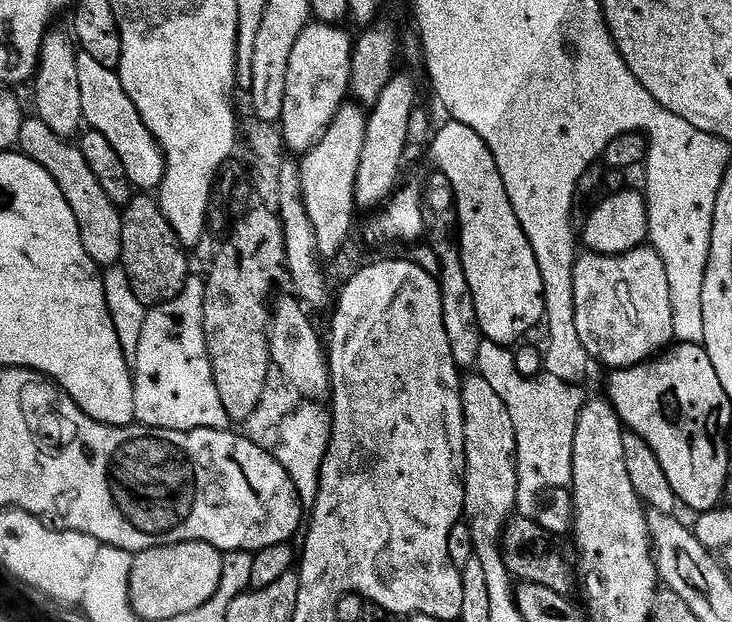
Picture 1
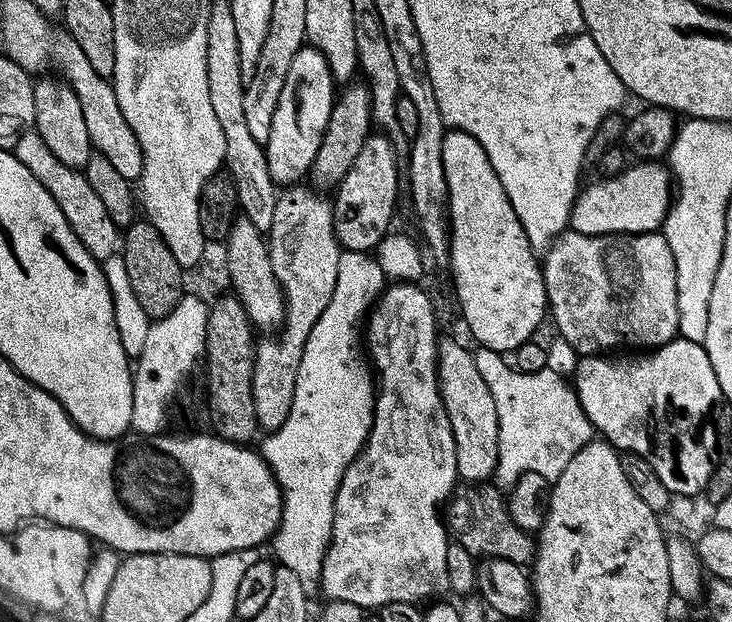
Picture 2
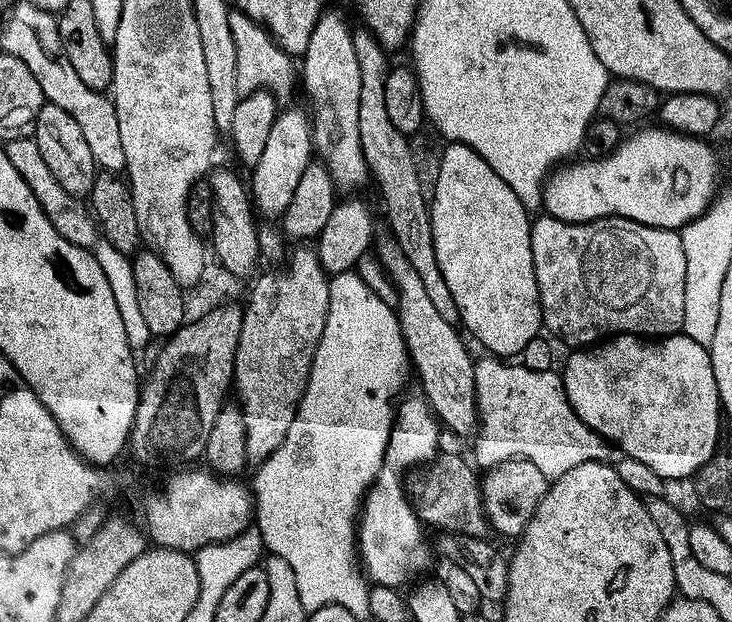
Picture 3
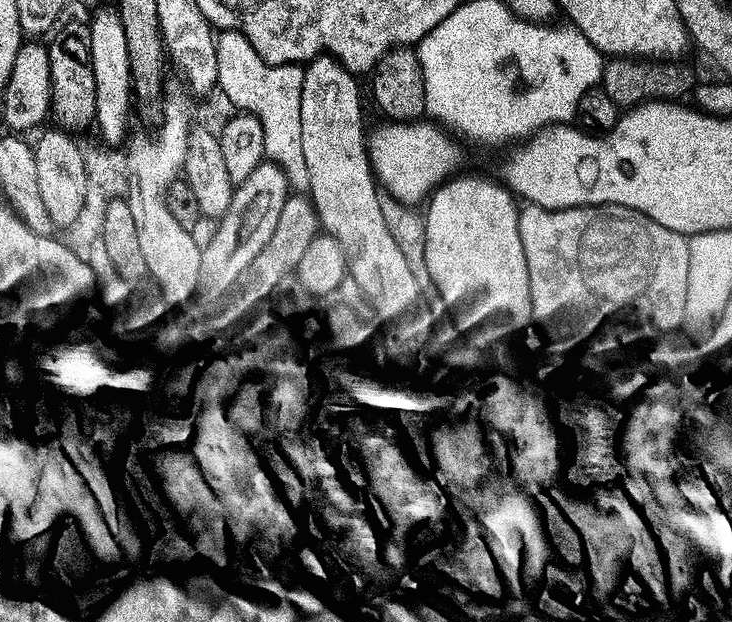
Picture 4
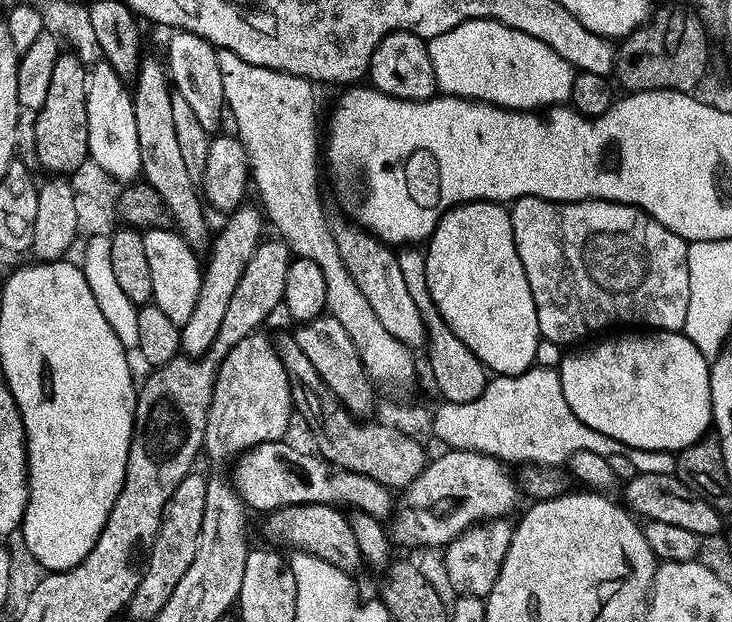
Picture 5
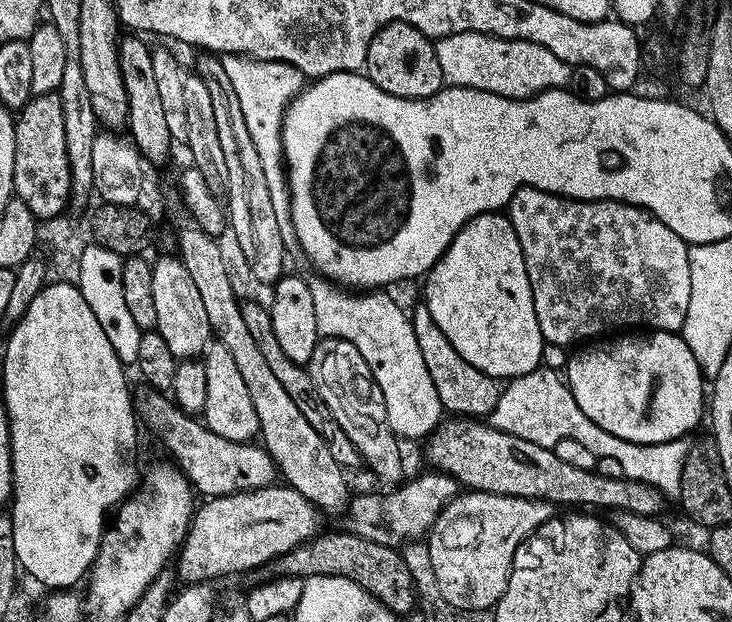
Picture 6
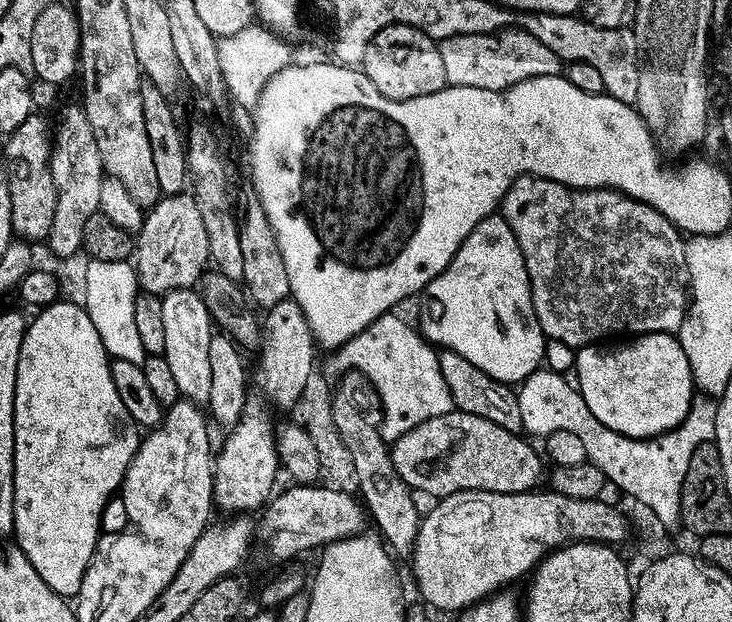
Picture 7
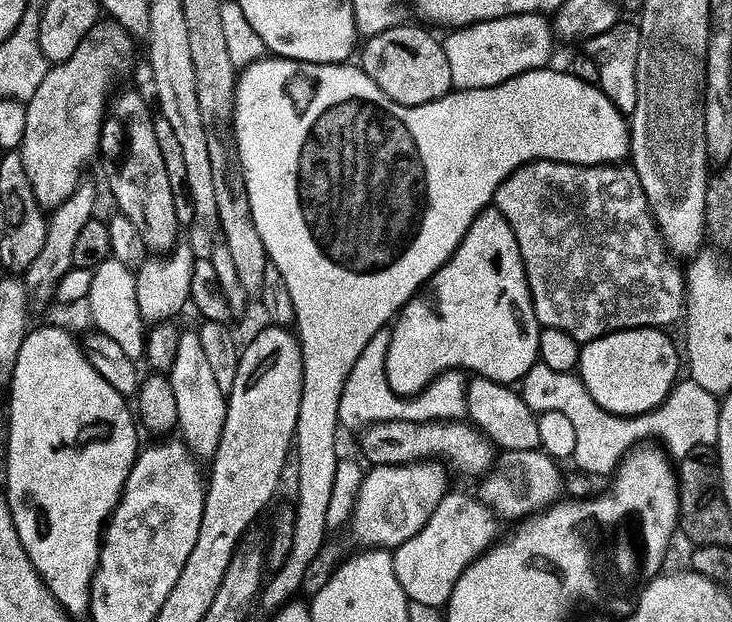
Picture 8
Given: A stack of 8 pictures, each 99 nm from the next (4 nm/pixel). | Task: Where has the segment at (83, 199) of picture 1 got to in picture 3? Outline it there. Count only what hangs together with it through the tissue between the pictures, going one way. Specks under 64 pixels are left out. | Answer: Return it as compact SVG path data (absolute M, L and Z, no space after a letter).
M35 139L10 140L3 147L6 150L6 158L10 158L10 162L14 165L14 170L18 170L26 186L34 190L34 198L38 198L38 206L42 206L46 218L50 218L54 230L58 230L58 234L62 234L62 238L66 238L66 242L74 246L89 250L95 249L102 236L95 215L81 197L72 196L66 190L62 190L58 178L54 178L54 174L46 166L42 154L38 151Z

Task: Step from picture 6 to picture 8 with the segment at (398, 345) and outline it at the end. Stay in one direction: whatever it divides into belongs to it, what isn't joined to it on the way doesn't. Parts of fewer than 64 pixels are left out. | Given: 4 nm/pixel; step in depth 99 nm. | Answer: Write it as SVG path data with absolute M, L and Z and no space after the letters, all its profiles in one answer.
M387 331L376 332L370 342L366 342L366 350L354 362L350 374L344 383L342 398L338 402L338 421L341 425L353 430L363 429L378 420L409 420L410 422L426 422L427 420L459 420L465 415L464 390L466 376L463 371L453 370L435 376L422 391L414 396L397 396L390 390L386 378L386 354L388 353Z

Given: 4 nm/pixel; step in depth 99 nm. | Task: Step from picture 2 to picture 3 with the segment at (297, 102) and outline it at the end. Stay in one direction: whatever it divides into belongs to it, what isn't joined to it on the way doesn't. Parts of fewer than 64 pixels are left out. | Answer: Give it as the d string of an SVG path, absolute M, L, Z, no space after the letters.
M292 108L289 112L281 111L270 130L270 138L262 149L262 158L258 158L258 162L251 169L250 195L259 215L261 212L264 218L283 217L290 206L290 198L294 198L294 190L302 178L302 170L306 170L313 156L312 121L309 113L300 108Z

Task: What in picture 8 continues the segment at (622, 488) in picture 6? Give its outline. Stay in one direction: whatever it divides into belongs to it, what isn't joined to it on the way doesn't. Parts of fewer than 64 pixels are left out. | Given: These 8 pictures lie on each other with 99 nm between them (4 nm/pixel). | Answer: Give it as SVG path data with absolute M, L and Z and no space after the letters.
M378 420L363 429L358 436L359 455L369 465L396 466L414 464L420 461L444 461L450 465L451 471L461 472L464 476L479 478L494 463L494 445L475 424L459 420L427 420L426 422L410 422L409 420Z

